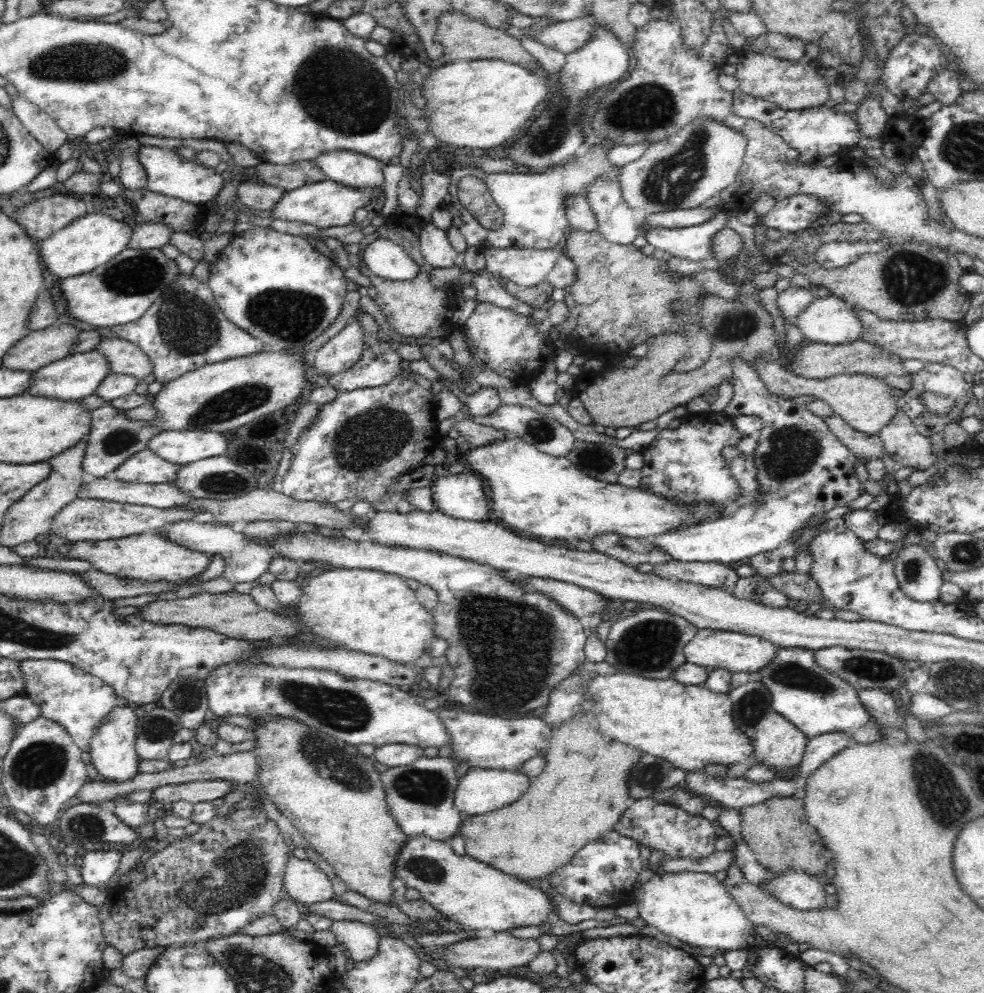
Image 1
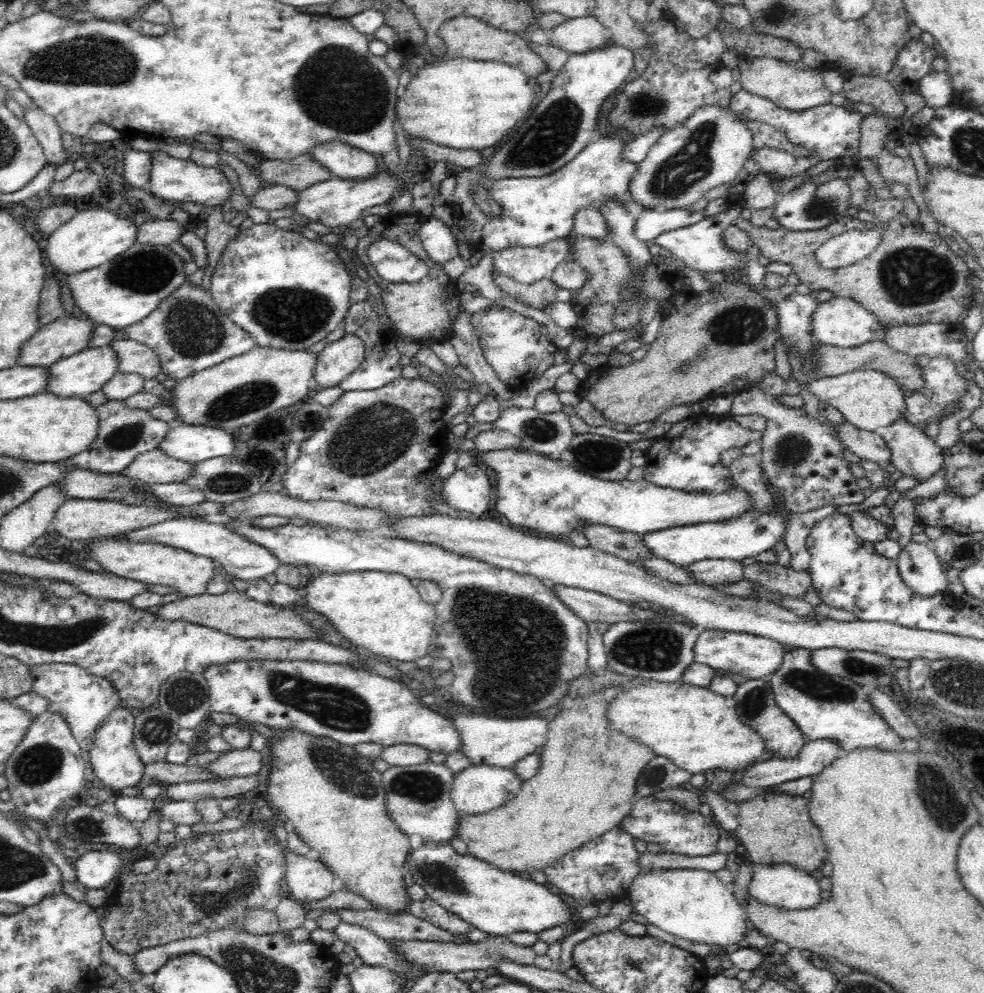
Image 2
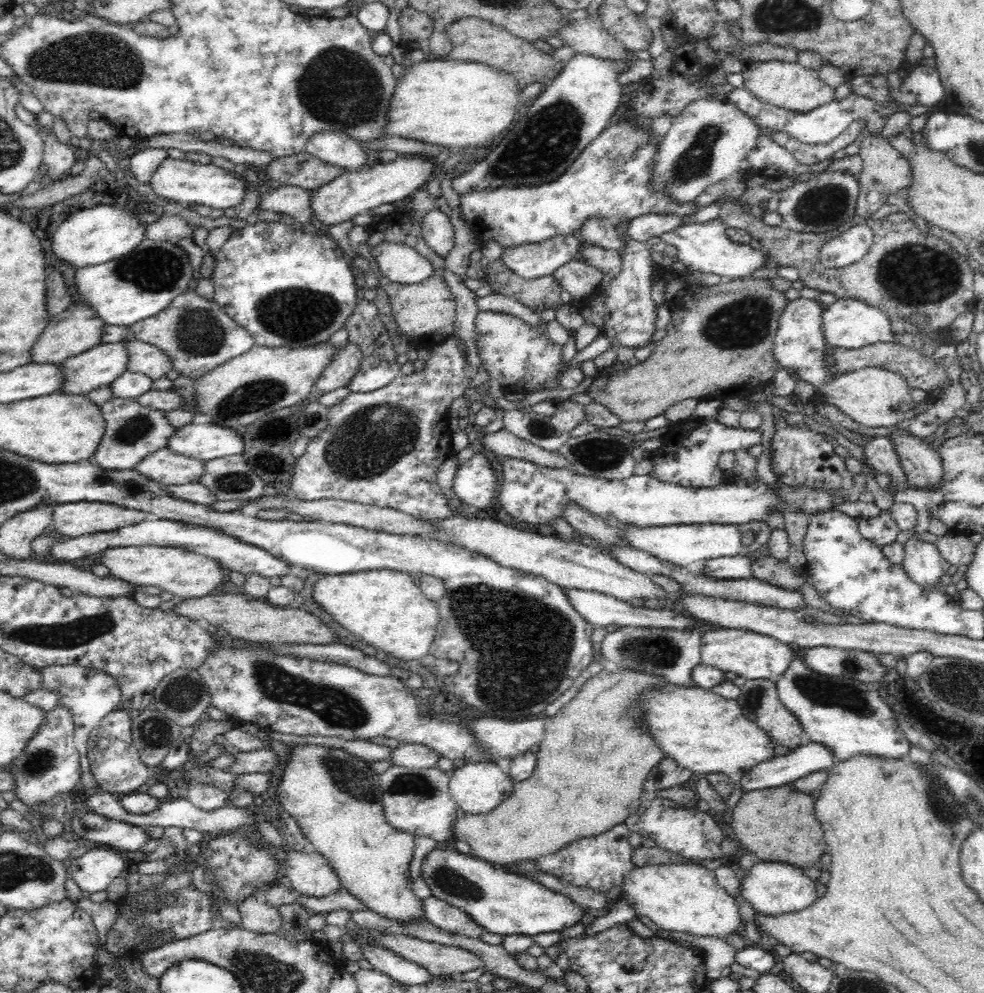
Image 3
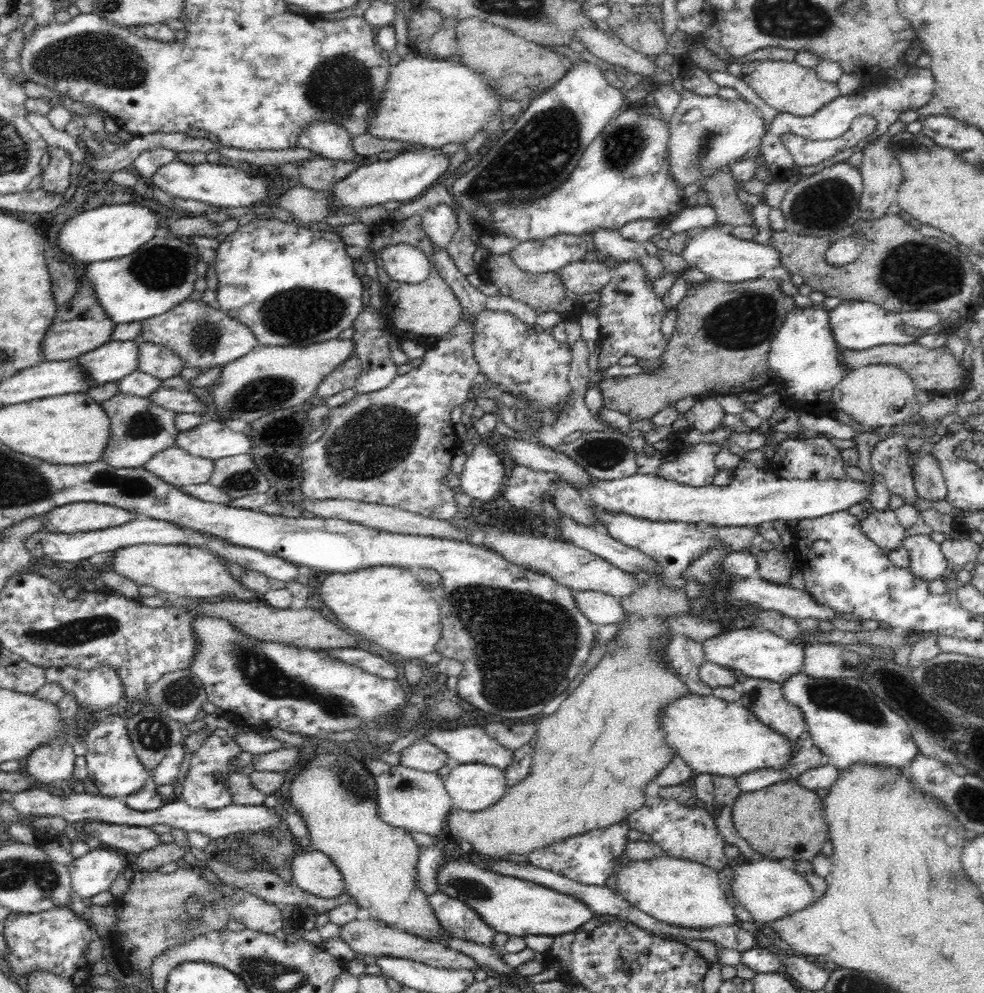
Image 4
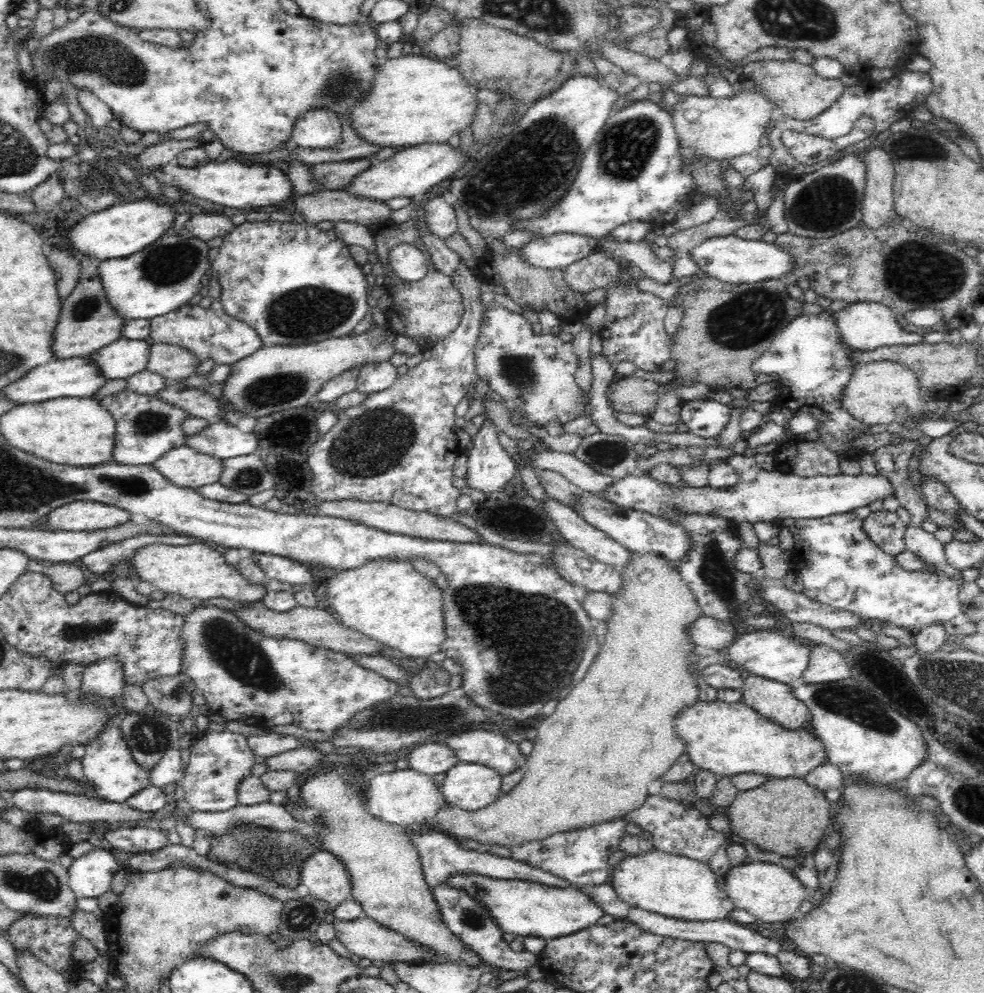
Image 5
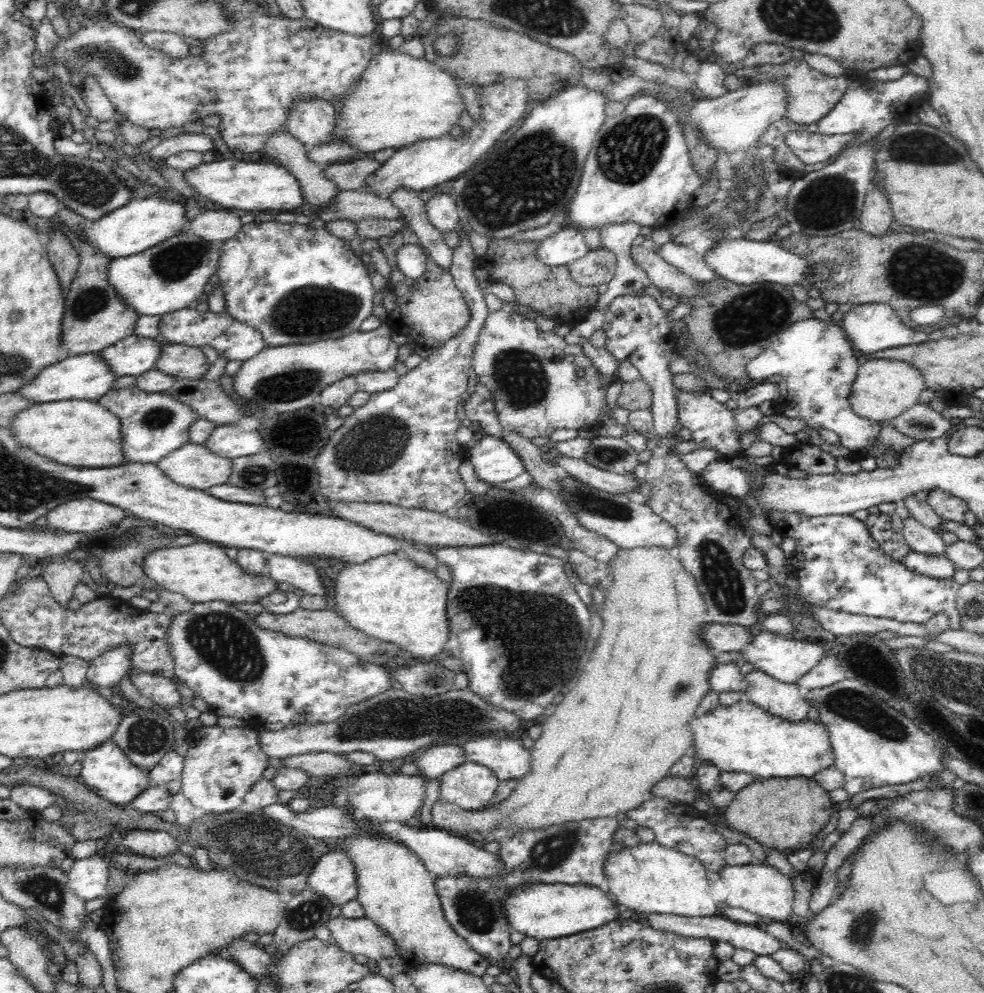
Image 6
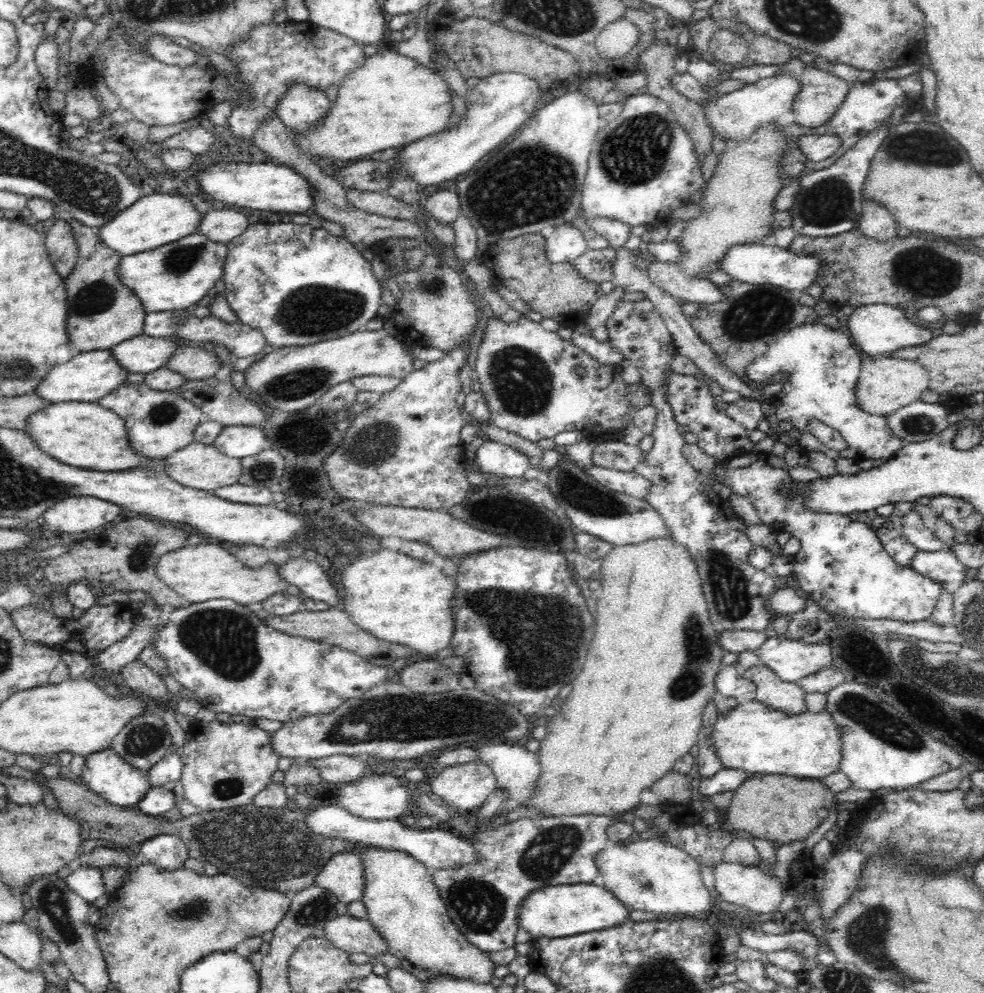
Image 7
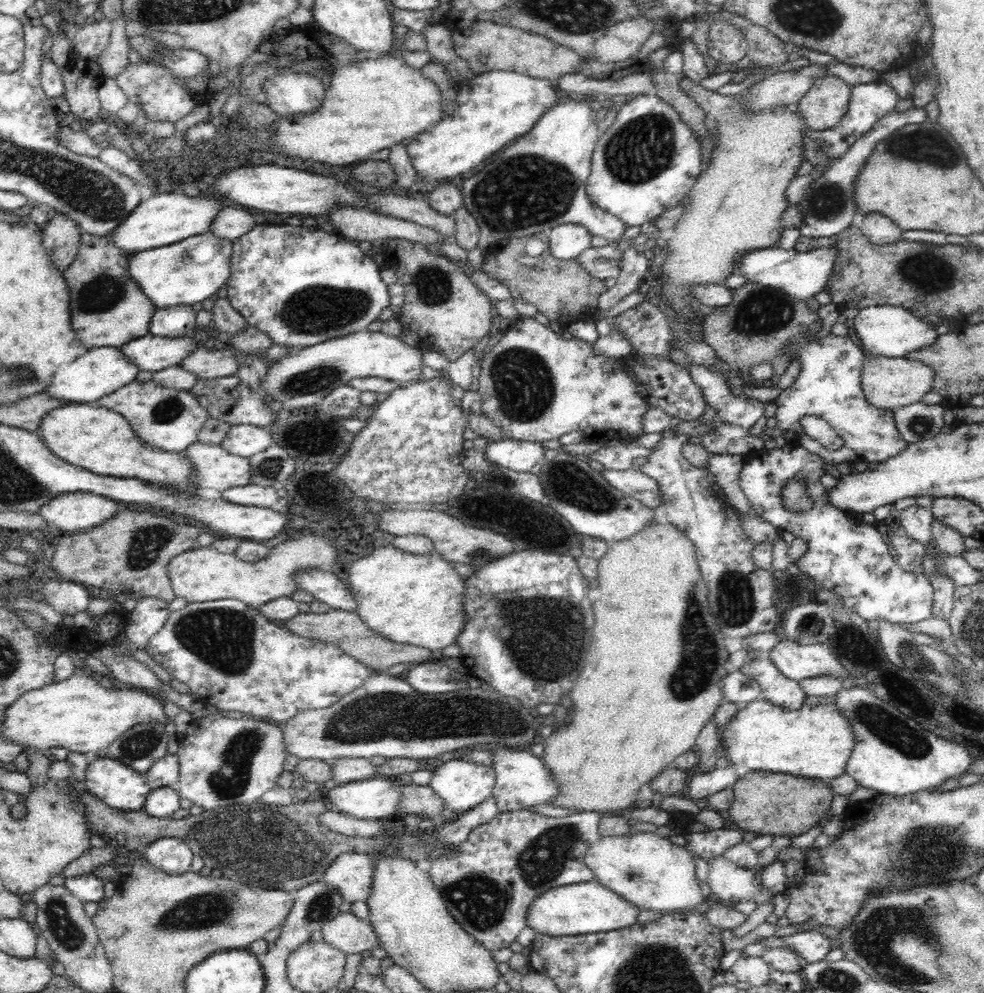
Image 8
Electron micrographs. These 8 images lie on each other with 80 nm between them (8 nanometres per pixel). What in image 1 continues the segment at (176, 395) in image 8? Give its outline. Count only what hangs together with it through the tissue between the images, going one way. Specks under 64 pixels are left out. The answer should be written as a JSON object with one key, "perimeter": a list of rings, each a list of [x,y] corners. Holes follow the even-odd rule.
{"perimeter":[[[105,403],[104,406],[91,410],[91,427],[87,434],[89,442],[82,462],[82,469],[88,479],[112,476],[114,470],[132,457],[132,454],[148,449],[150,440],[156,438],[155,434],[162,431],[158,430],[157,426],[149,424],[149,421],[128,418],[123,414],[124,411],[111,403]]]}

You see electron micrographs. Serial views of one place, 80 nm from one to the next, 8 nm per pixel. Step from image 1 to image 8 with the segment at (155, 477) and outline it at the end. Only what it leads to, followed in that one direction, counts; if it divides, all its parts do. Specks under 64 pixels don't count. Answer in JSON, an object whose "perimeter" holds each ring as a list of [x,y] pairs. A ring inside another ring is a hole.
{"perimeter":[[[194,442],[187,450],[184,450],[184,457],[194,464],[194,480],[192,483],[200,488],[210,488],[218,491],[238,488],[238,486],[250,485],[250,458],[241,458],[226,453],[224,448],[218,446],[209,446],[202,442]]]}

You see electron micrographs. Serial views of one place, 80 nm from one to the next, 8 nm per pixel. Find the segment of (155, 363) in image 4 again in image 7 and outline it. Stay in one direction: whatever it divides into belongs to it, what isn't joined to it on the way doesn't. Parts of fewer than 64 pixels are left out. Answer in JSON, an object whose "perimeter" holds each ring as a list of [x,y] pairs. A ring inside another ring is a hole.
{"perimeter":[[[180,345],[165,362],[165,367],[185,376],[188,381],[204,380],[214,377],[221,369],[221,362],[216,352],[206,351],[201,347]]]}

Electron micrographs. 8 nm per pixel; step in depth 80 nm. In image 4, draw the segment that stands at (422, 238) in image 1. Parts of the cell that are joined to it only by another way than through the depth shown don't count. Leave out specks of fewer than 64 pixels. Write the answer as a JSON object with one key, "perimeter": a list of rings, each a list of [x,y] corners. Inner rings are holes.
{"perimeter":[[[434,204],[421,217],[421,225],[433,246],[438,245],[440,249],[446,249],[456,232],[456,219],[457,215],[452,207]]]}

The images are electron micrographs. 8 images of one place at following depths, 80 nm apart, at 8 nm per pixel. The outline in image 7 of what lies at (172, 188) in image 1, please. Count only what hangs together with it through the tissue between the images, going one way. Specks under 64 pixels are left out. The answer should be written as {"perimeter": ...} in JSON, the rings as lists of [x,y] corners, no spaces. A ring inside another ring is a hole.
{"perimeter":[[[224,162],[224,164],[214,164],[199,171],[196,180],[202,192],[210,194],[212,198],[220,202],[225,202],[228,206],[290,214],[306,214],[309,208],[313,208],[311,183],[307,181],[307,177],[282,163]]]}

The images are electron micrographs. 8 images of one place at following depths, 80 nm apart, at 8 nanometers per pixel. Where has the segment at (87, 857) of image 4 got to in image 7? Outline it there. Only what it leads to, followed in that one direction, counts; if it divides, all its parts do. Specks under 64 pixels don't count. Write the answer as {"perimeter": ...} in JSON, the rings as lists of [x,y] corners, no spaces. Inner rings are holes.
{"perimeter":[[[78,867],[65,878],[68,888],[87,903],[93,903],[97,898],[105,894],[104,878],[102,869],[96,867]]]}

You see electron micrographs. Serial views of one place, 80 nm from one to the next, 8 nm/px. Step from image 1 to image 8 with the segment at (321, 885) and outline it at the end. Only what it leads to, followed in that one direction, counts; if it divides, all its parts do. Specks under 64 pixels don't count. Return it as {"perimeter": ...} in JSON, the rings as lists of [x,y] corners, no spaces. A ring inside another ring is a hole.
{"perimeter":[[[347,852],[340,854],[324,871],[322,880],[336,888],[346,902],[364,902],[371,893],[373,854]]]}

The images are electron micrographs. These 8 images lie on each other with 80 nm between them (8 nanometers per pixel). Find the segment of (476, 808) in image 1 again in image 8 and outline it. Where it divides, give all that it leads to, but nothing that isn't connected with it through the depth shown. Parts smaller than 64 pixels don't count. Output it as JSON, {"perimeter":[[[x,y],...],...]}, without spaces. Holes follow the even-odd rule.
{"perimeter":[[[454,758],[438,763],[429,785],[455,814],[472,810],[492,797],[495,787],[493,765],[486,766]]]}

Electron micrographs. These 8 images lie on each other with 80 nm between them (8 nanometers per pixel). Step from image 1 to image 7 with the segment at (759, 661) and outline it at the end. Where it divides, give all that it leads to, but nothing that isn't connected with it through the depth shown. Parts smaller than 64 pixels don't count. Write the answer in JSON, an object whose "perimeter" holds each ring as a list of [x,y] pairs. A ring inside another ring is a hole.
{"perimeter":[[[768,637],[755,650],[760,657],[760,664],[765,664],[776,676],[784,682],[800,683],[803,678],[819,670],[829,667],[834,660],[830,646],[826,644],[810,644],[801,640],[784,637]]]}

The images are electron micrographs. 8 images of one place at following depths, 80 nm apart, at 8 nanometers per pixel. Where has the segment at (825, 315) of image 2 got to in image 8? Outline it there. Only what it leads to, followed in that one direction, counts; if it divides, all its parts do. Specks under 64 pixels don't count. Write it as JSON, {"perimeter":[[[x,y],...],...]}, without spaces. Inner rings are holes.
{"perimeter":[[[876,305],[859,309],[854,318],[854,326],[858,339],[862,341],[861,347],[866,354],[902,358],[906,353],[923,349],[936,340],[939,336],[936,333],[938,321],[929,318],[920,320],[912,316],[904,307]]]}

